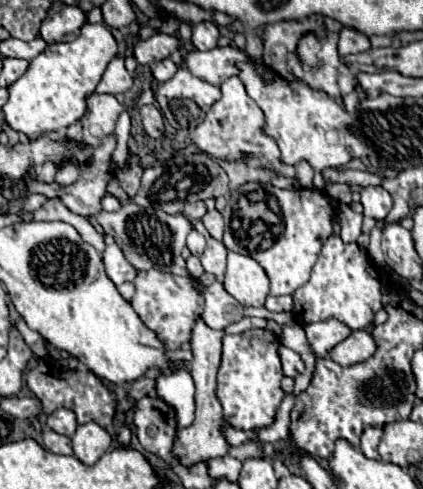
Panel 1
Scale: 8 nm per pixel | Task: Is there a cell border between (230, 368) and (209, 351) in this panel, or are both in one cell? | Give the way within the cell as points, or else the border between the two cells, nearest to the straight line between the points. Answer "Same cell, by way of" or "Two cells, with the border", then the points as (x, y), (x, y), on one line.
Two cells, with the border (225, 335), (223, 337), (221, 364), (217, 373), (216, 396), (222, 405), (227, 425)

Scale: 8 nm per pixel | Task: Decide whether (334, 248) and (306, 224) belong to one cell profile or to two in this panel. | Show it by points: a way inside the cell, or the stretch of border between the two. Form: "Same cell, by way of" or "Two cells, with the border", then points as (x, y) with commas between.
Two cells, with the border (291, 295), (310, 279), (312, 268), (316, 260), (318, 260), (324, 244), (333, 235)

